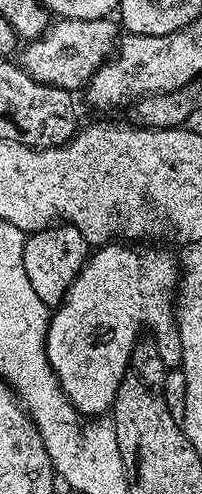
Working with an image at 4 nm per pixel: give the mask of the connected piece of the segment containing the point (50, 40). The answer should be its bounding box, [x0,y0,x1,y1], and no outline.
[21,19,121,90]

